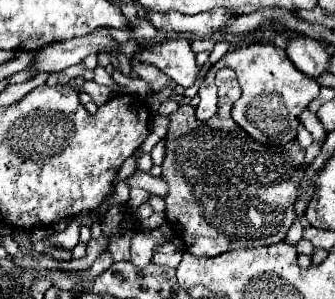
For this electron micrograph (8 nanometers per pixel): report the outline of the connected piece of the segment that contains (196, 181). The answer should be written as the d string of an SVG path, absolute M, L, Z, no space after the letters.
M231 68L217 72L217 86L219 110L215 118L199 122L195 118L195 108L190 104L182 105L177 112L171 114L167 132L167 156L161 166L161 178L169 184L169 194L165 196L167 224L175 228L175 234L183 240L185 250L197 258L211 258L237 248L271 246L285 240L287 230L297 218L295 202L299 198L299 186L309 170L309 164L303 162L305 148L301 148L297 140L277 146L259 144L233 122L229 110L241 96L241 86L237 82L237 74Z

